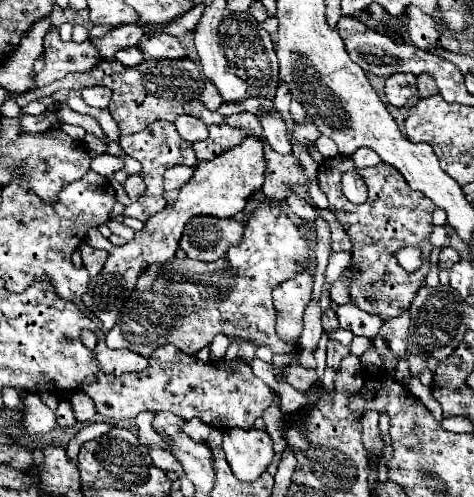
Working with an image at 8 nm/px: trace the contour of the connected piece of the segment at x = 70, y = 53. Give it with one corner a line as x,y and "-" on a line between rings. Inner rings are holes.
52,28
43,39
44,66
40,74
34,78
39,87
46,86
58,78
64,78
68,72
86,72
98,64
98,48
92,46
90,40
86,42
62,42
58,30

